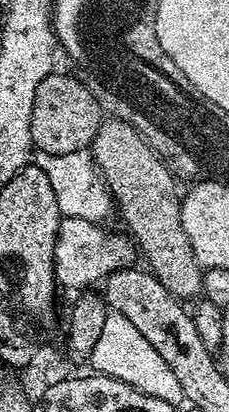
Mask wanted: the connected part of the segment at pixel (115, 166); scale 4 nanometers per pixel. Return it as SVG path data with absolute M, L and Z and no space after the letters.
M112 117L102 120L100 129L97 130L96 137L93 139L91 154L106 187L109 188L110 195L113 196L119 215L121 211L121 217L128 227L126 230L138 245L140 252L142 249L148 261L146 264L153 275L178 299L189 301L189 298L197 295L195 298L198 298L204 290L204 270L195 258L186 230L183 229L181 195L179 191L177 193L178 182L162 161L161 156L132 125Z

